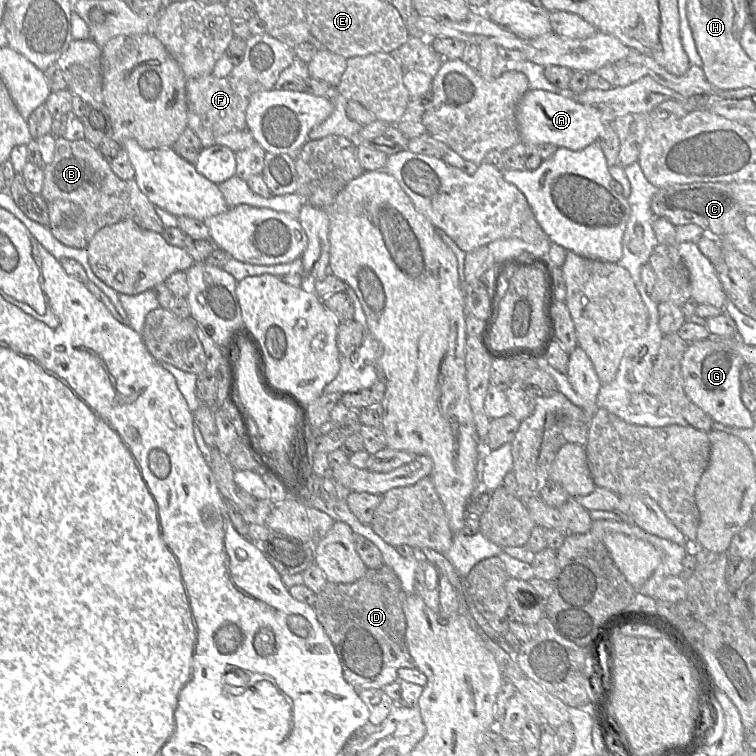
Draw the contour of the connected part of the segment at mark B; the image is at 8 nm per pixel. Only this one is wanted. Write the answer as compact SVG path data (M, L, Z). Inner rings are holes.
M57 137L53 160L43 166L44 180L41 196L48 202L65 199L77 204L86 218L85 238L89 242L104 226L131 220L141 228L162 233L165 226L135 179L123 180L111 169L110 163L85 138L70 141Z

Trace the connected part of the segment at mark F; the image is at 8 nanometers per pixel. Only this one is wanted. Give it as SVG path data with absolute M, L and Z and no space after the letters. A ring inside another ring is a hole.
M268 33L251 35L246 40L244 58L224 78L212 74L187 78L187 126L201 140L203 148L217 144L217 138L232 131L247 129L246 109L251 96L260 91L274 89L274 84L294 60L294 53L287 45Z

